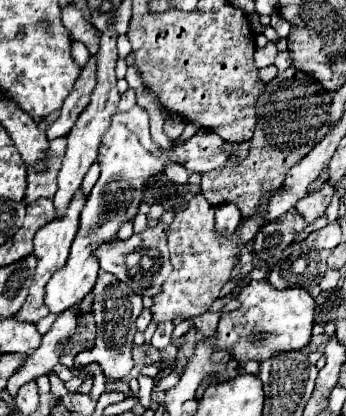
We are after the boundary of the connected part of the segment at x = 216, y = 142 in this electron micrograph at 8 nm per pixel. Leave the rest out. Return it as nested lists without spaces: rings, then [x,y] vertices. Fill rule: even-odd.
[[[202,128],[184,144],[180,144],[180,146],[174,144],[170,158],[178,160],[190,172],[204,174],[212,168],[222,168],[230,154],[244,158],[248,154],[248,148],[250,148],[248,142],[228,144],[218,134],[214,134],[212,130]],[[224,144],[226,144],[226,150],[224,150]]]

